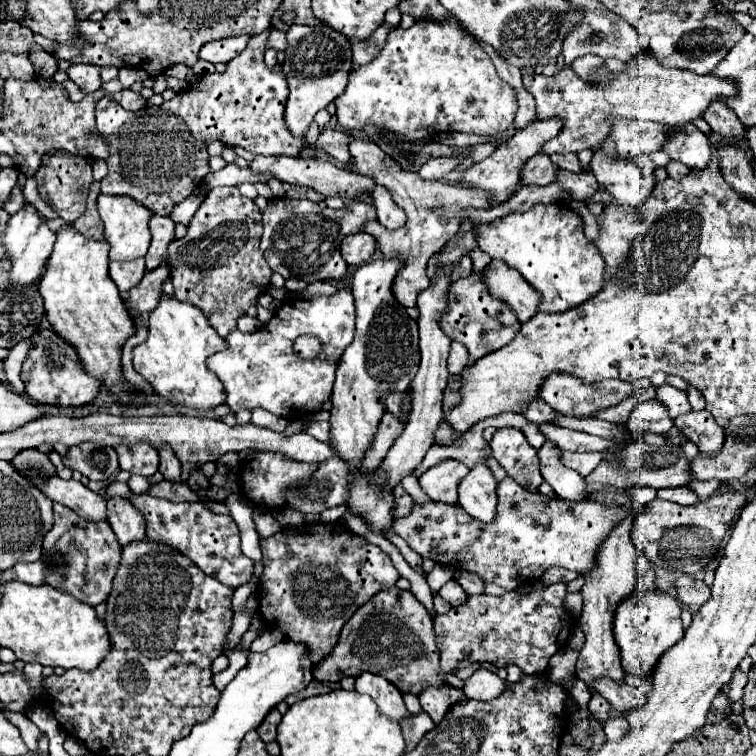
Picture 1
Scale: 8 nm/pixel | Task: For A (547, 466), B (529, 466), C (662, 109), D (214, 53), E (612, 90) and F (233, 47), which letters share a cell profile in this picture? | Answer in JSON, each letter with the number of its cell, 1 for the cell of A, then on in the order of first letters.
{"A":1,"B":2,"C":3,"D":4,"E":3,"F":4}

